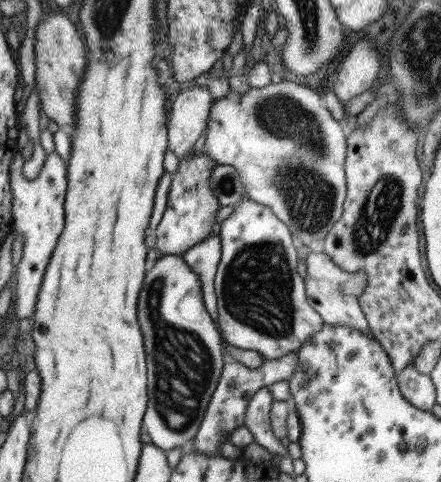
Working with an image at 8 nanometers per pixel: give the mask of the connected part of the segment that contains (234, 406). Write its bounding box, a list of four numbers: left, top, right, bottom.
[188,351,297,456]

